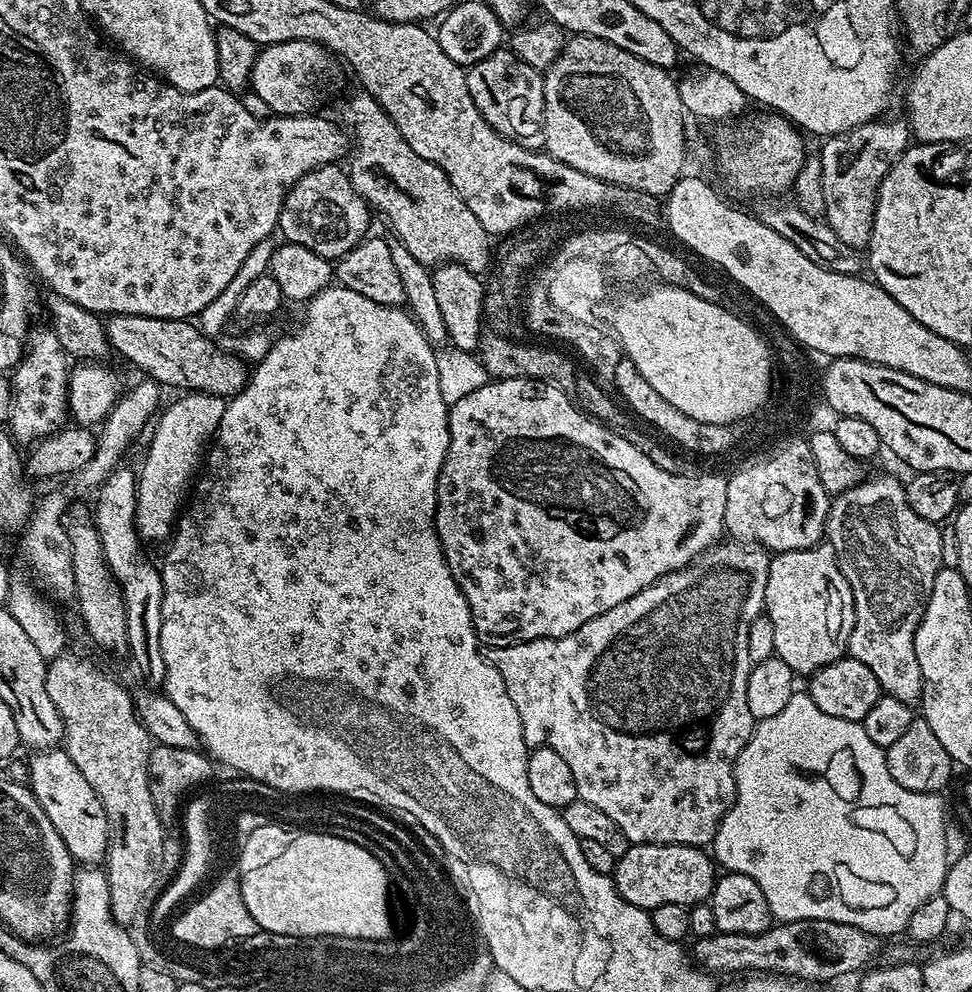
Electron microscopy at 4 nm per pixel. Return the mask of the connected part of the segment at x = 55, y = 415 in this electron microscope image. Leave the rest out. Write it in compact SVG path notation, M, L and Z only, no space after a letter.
M44 326L44 328L33 327L29 331L26 344L26 351L20 357L19 364L10 372L10 411L6 421L11 435L21 445L25 444L24 446L60 431L70 416L68 410L70 357L64 351L62 342L58 342L51 327Z

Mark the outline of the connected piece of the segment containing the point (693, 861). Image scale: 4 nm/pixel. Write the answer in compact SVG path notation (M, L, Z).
M634 844L616 861L614 883L618 894L638 906L651 910L658 906L703 904L709 899L718 879L718 868L704 848L685 844Z

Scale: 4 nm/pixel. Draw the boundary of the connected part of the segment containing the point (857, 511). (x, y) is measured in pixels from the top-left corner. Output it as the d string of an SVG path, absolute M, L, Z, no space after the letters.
M869 475L860 484L835 493L831 497L824 535L834 550L836 565L852 587L856 621L854 630L850 630L847 655L862 662L862 666L870 666L870 674L878 678L881 693L915 705L923 697L924 679L918 666L918 654L914 654L914 634L922 622L930 590L934 590L934 578L945 567L946 560L941 525L920 518L910 508L904 490L905 485L892 476Z

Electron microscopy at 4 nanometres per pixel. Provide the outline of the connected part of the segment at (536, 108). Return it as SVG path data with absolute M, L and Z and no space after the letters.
M502 46L490 54L490 58L482 58L482 62L467 69L466 75L470 98L494 131L523 148L544 148L544 78L541 69L522 62L522 58Z

